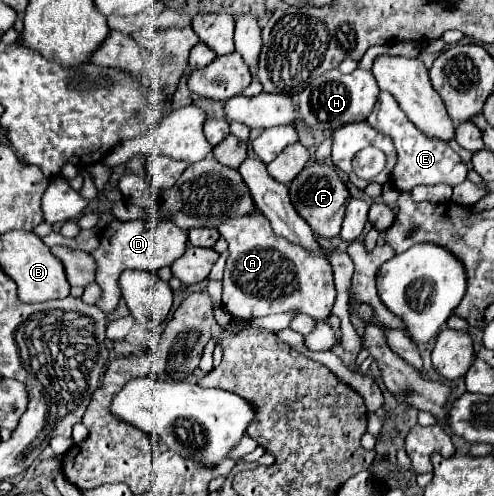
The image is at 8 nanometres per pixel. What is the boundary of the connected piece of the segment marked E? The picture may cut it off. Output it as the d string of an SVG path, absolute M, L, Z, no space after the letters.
M387 91L379 93L377 105L375 105L373 113L367 117L367 123L373 129L391 137L395 143L399 159L391 173L391 181L397 191L411 191L417 185L439 185L439 183L453 187L453 185L459 185L461 181L465 181L467 165L459 159L459 155L447 143L443 143L439 139L431 139L429 135L425 135L423 131L413 127L411 119L407 119L407 115L399 109L395 97L391 97Z

